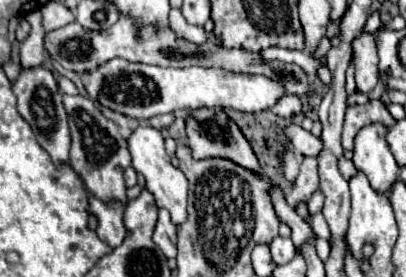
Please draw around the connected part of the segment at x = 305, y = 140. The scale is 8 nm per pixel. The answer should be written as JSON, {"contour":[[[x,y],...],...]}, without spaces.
{"contour":[[[291,123],[291,125],[285,129],[285,133],[287,133],[291,145],[293,145],[299,153],[303,153],[305,157],[319,157],[321,149],[323,149],[323,141],[321,141],[319,137],[315,137],[311,131],[305,131],[303,127]]]}

